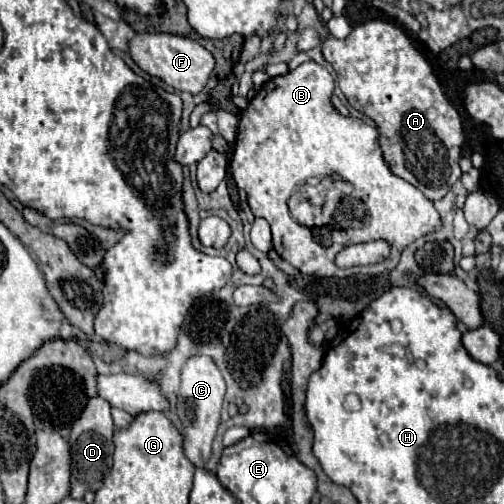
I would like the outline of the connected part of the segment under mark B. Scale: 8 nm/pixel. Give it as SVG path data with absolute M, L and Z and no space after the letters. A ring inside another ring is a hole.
M315 61L301 63L297 69L293 69L289 73L269 79L257 91L257 95L251 99L249 107L241 115L237 141L235 141L235 153L233 153L233 161L231 161L231 173L233 173L237 187L247 193L249 207L251 207L253 215L267 219L267 223L271 225L275 253L281 259L285 259L287 263L291 263L293 267L297 267L301 273L311 275L311 277L337 277L339 269L333 263L335 255L347 245L367 243L367 241L375 241L375 239L385 239L391 245L389 259L385 259L385 263L377 265L377 273L385 273L397 265L401 251L409 243L413 243L415 239L419 239L427 233L441 229L441 219L439 219L439 213L433 207L433 203L417 187L413 187L405 179L391 173L389 165L383 159L381 147L379 147L379 131L375 127L363 123L361 119L339 115L339 111L331 103L333 87L335 85L333 85L331 73L325 67L317 65ZM329 175L339 175L343 181L353 185L353 189L357 193L367 193L365 209L369 215L365 217L361 227L351 227L349 235L345 235L343 241L333 241L329 247L323 247L313 239L309 227L301 225L299 221L295 221L291 217L287 201L289 201L291 191L297 185L301 185L309 179L323 179Z

